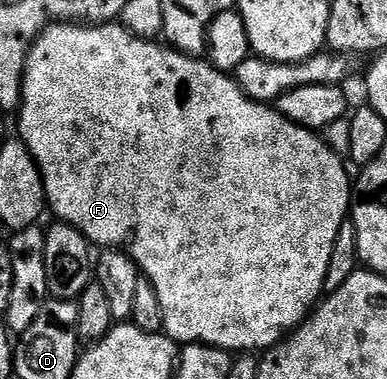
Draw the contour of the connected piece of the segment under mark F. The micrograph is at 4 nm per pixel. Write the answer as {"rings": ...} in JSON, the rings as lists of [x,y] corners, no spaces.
{"rings":[[[57,21],[44,28],[28,51],[28,60],[24,66],[24,88],[20,94],[20,115],[19,142],[30,149],[34,161],[40,167],[40,176],[44,182],[44,197],[49,212],[56,214],[55,218],[62,223],[68,223],[74,229],[78,229],[88,238],[88,242],[100,249],[115,249],[125,251],[129,257],[136,262],[143,278],[154,285],[154,293],[158,293],[158,301],[162,301],[162,313],[164,314],[163,334],[176,342],[177,345],[189,343],[204,343],[207,347],[220,347],[229,353],[260,353],[270,347],[275,347],[281,339],[292,334],[321,302],[325,294],[324,282],[326,281],[326,269],[330,269],[330,253],[334,253],[334,241],[338,237],[338,229],[349,218],[352,205],[352,193],[354,190],[353,180],[348,180],[348,171],[344,168],[345,160],[336,152],[328,148],[327,142],[317,132],[307,131],[294,121],[290,121],[282,112],[276,110],[275,106],[267,103],[256,103],[236,84],[235,78],[229,72],[219,71],[208,62],[207,58],[195,55],[184,55],[174,47],[169,47],[160,41],[143,39],[134,33],[130,33],[119,22],[101,23],[99,25],[81,25],[71,21]]]}

